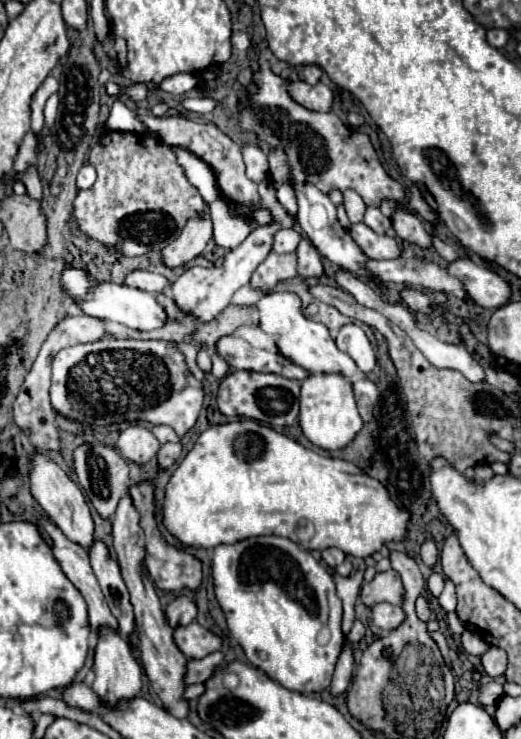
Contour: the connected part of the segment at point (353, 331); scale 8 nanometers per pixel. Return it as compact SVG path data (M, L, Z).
M356 323L344 325L336 337L340 351L348 353L362 373L368 373L376 367L376 355L366 333Z

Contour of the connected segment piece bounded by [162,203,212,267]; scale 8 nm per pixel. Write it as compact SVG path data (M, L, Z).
M204 203L204 211L200 215L190 217L190 221L186 221L180 237L162 249L164 263L168 267L178 267L178 265L190 263L192 259L202 255L202 251L210 239L212 239L210 205Z

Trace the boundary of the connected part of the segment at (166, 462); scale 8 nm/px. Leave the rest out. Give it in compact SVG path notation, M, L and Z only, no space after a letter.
M164 443L158 451L158 463L162 469L168 469L178 457L182 455L182 445L180 443Z

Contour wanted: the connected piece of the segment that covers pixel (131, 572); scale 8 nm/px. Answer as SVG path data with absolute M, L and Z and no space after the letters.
M124 495L118 503L118 509L112 517L112 535L114 535L114 551L118 555L118 565L122 571L122 579L130 591L130 603L134 607L136 615L136 627L138 627L138 637L140 637L140 653L142 653L142 665L146 671L146 677L150 679L152 689L158 693L158 697L164 703L164 709L178 717L184 719L188 715L188 703L182 699L184 691L184 667L186 667L186 657L182 651L176 647L172 639L172 627L166 621L166 613L160 605L160 599L156 595L154 583L146 577L144 573L144 553L146 553L146 543L144 543L144 533L140 527L140 517L138 509L132 501L130 495Z

